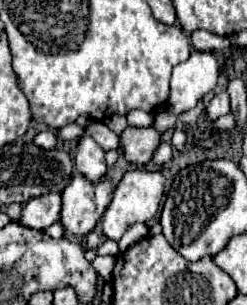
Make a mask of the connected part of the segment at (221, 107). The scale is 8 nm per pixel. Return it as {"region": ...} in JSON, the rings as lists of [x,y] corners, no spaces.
{"region":[[[227,92],[215,94],[213,100],[211,100],[209,106],[207,106],[207,116],[209,116],[211,120],[215,120],[215,118],[219,118],[219,116],[223,116],[223,114],[229,114],[229,112],[231,112],[229,104],[231,104],[231,102],[229,102],[229,94],[227,94]]]}

